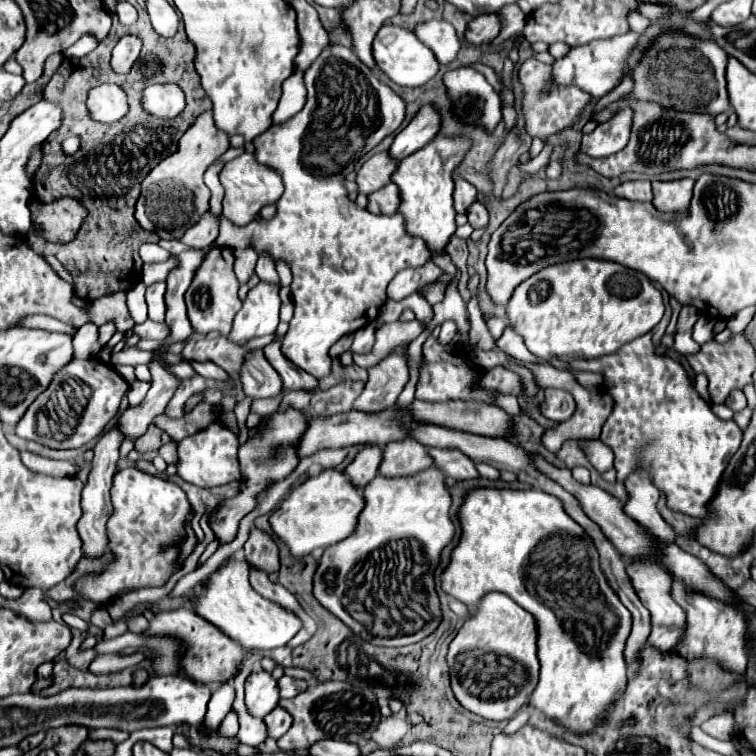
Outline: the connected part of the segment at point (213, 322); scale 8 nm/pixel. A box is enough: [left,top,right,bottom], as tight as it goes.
[185,247,241,337]

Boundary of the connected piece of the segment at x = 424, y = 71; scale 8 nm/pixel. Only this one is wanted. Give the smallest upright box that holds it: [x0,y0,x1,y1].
[373,25,439,87]

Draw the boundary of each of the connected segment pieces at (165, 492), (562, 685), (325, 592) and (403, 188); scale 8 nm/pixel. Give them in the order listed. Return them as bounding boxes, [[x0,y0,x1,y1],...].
[[73,467,195,605],[441,487,631,735],[313,467,455,647],[391,137,469,255]]

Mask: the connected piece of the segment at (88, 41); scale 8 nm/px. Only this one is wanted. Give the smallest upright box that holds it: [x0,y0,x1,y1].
[67,33,99,57]

